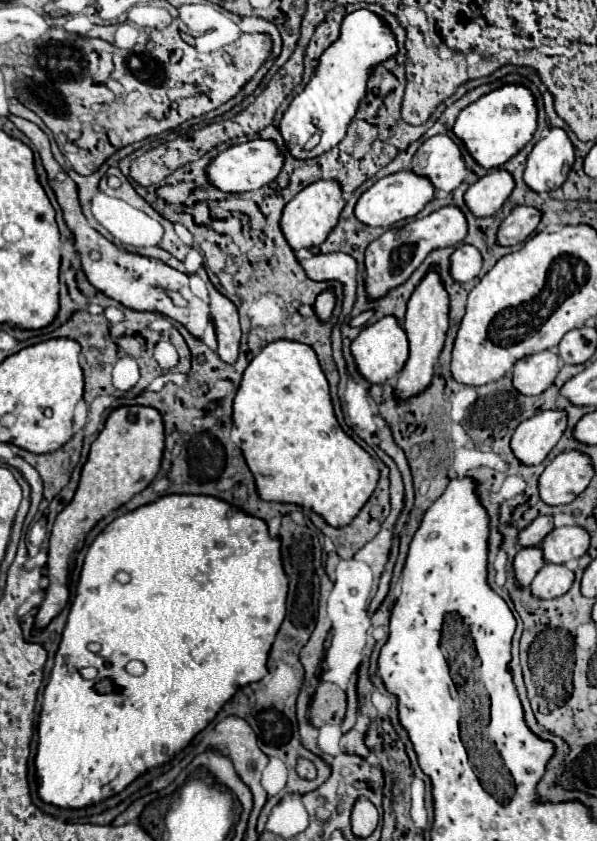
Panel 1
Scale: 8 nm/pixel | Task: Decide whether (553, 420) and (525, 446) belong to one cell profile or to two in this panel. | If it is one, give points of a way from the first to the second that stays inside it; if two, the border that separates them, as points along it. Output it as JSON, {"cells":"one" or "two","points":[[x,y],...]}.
{"cells":"one","points":[[540,436]]}

